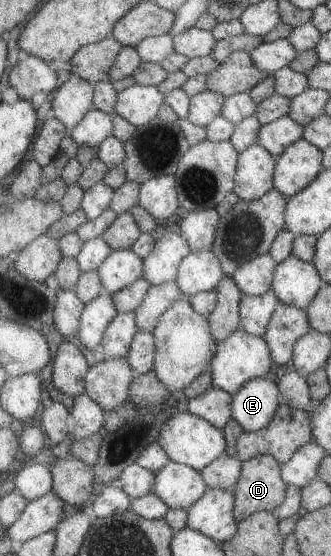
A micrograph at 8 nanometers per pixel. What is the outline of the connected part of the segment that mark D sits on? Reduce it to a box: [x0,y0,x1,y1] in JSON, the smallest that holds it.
[231,454,286,521]

